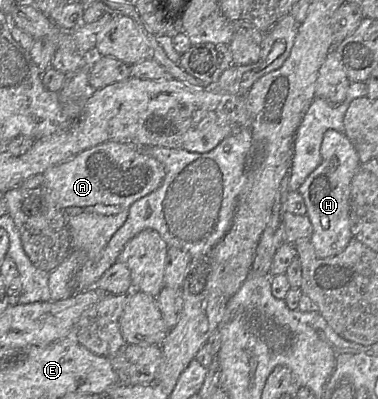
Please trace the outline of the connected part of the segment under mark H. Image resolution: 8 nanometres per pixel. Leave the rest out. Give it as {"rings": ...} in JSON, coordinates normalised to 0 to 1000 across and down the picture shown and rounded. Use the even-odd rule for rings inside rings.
{"rings":[[[868,323],[852,348],[849,409],[788,471],[804,499],[810,539],[828,576],[820,607],[847,647],[884,642],[907,629],[934,589],[926,574],[929,454],[952,414],[950,391],[913,333]]]}

